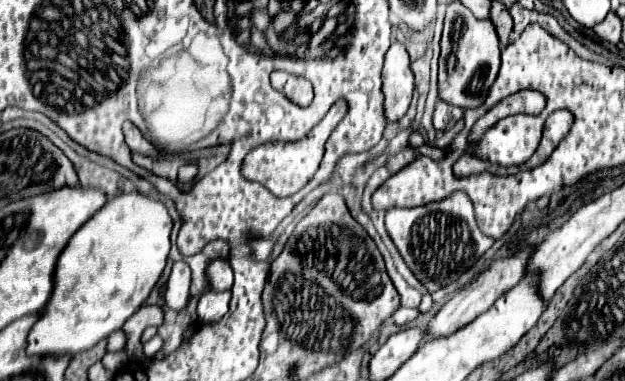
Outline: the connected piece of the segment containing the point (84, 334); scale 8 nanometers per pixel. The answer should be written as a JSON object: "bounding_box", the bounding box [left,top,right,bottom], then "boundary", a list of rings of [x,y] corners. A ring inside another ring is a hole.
{"bounding_box":[27,191,173,355],"boundary":[[[133,191],[107,201],[75,235],[69,239],[65,251],[59,255],[53,275],[53,295],[45,305],[39,319],[33,323],[27,335],[27,355],[77,355],[91,349],[109,333],[119,331],[123,323],[143,305],[151,289],[157,285],[167,255],[171,249],[171,227],[173,221],[161,201],[143,197]]]}

